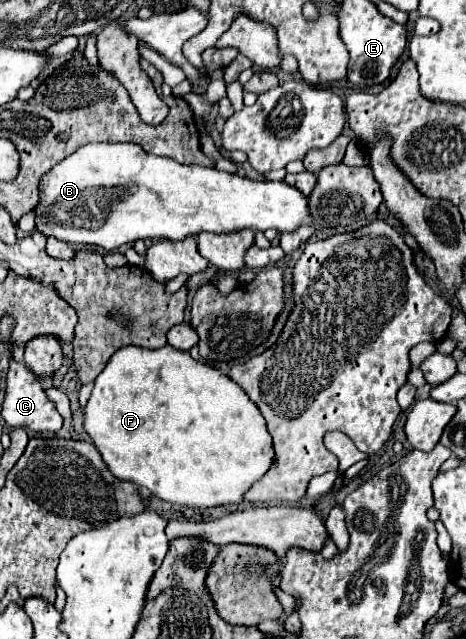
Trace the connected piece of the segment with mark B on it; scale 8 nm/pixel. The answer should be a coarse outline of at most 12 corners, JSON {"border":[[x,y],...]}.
{"border":[[87,143],[39,183],[37,229],[115,251],[291,233],[285,181]]}

